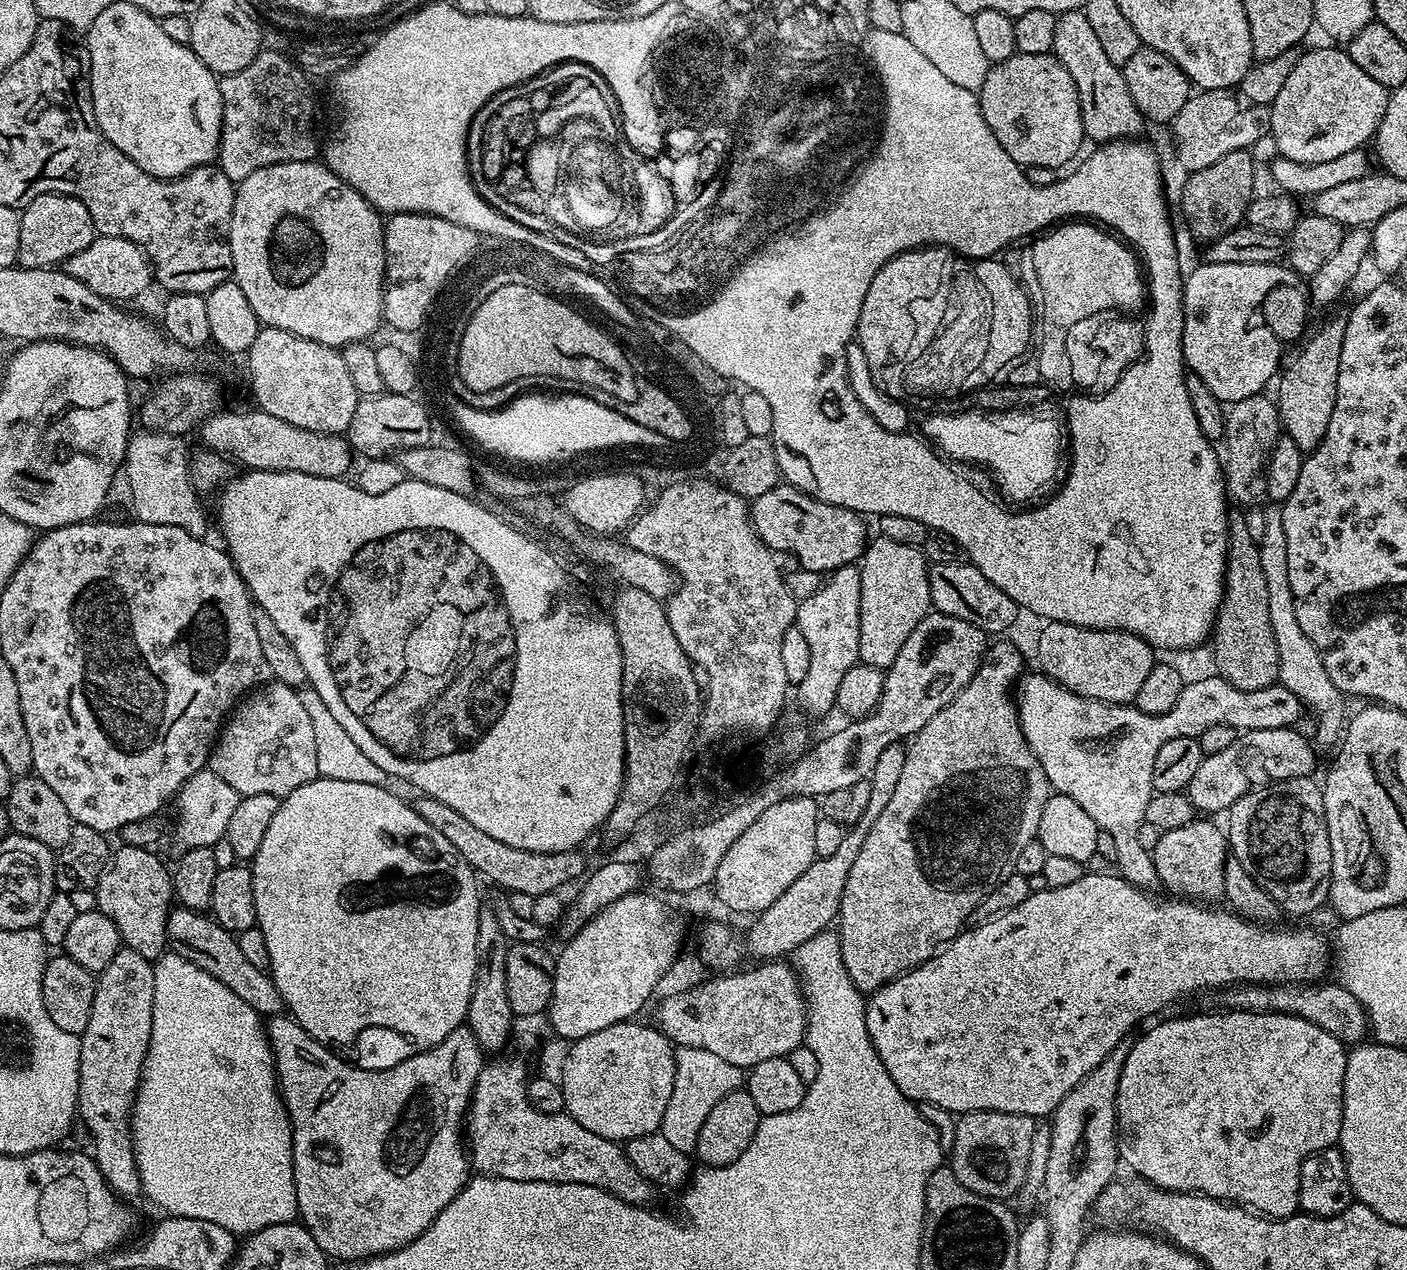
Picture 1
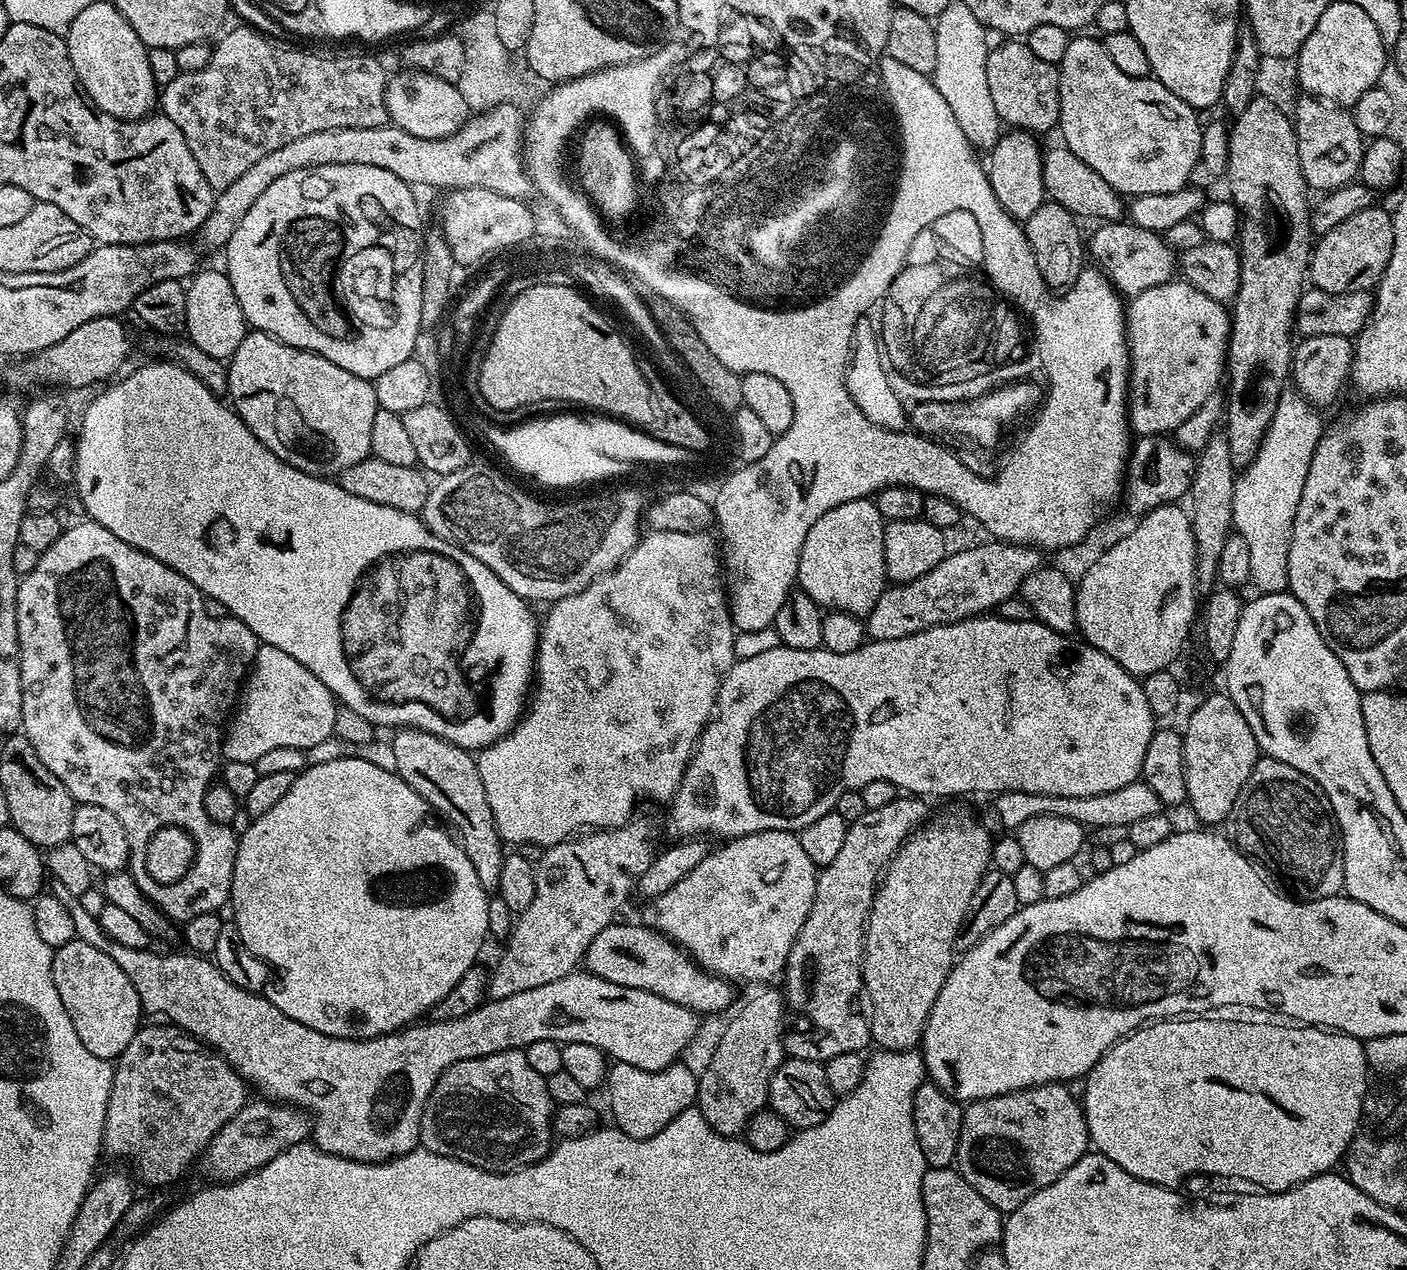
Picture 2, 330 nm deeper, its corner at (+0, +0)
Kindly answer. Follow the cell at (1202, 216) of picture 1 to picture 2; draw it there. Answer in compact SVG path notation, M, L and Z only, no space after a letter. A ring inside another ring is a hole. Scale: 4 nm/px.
M1257 95L1246 106L1246 110L1231 121L1228 141L1230 150L1226 185L1228 184L1229 192L1227 195L1236 205L1240 218L1240 285L1236 291L1236 299L1230 304L1230 335L1226 361L1226 380L1229 383L1228 392L1226 391L1226 435L1233 463L1243 466L1249 464L1260 449L1266 430L1274 418L1276 403L1290 380L1296 308L1300 305L1300 295L1306 290L1314 233L1310 200L1308 204L1310 189L1304 181L1302 162L1298 158L1298 138L1293 117L1274 101Z

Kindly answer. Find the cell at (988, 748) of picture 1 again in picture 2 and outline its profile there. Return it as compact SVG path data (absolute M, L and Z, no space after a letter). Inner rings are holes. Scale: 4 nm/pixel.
M948 812L945 816L933 815L931 819L920 825L915 832L909 835L903 846L896 852L887 868L882 873L876 889L876 897L872 899L872 909L868 915L868 923L864 929L864 955L862 957L862 973L864 972L864 988L868 991L868 1000L872 1003L872 1017L867 1017L866 1023L870 1033L870 1040L876 1043L877 1049L885 1052L911 1052L924 1039L924 1024L928 1021L930 1010L946 982L946 978L952 972L954 955L952 951L957 951L958 937L960 930L964 926L964 920L968 916L970 898L974 898L974 890L978 890L978 882L982 882L984 875L990 871L992 862L992 841L993 833L988 833L988 828L984 824L979 824L972 816L967 816L964 812Z

